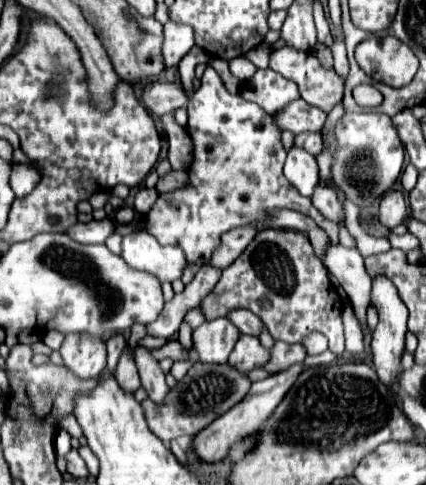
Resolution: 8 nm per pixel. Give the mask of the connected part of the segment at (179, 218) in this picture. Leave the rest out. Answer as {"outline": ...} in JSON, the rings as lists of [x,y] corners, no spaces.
{"outline":[[[213,67],[205,69],[199,89],[191,95],[187,113],[187,133],[195,143],[195,163],[191,163],[189,185],[171,193],[161,193],[145,215],[147,231],[161,245],[181,247],[187,263],[197,269],[211,257],[219,245],[221,233],[249,225],[251,221],[265,221],[267,209],[275,207],[287,207],[311,217],[327,231],[329,239],[337,243],[339,227],[327,223],[319,211],[315,211],[311,199],[303,199],[303,195],[283,179],[285,149],[269,113],[255,103],[243,101],[241,95],[231,95]]]}

